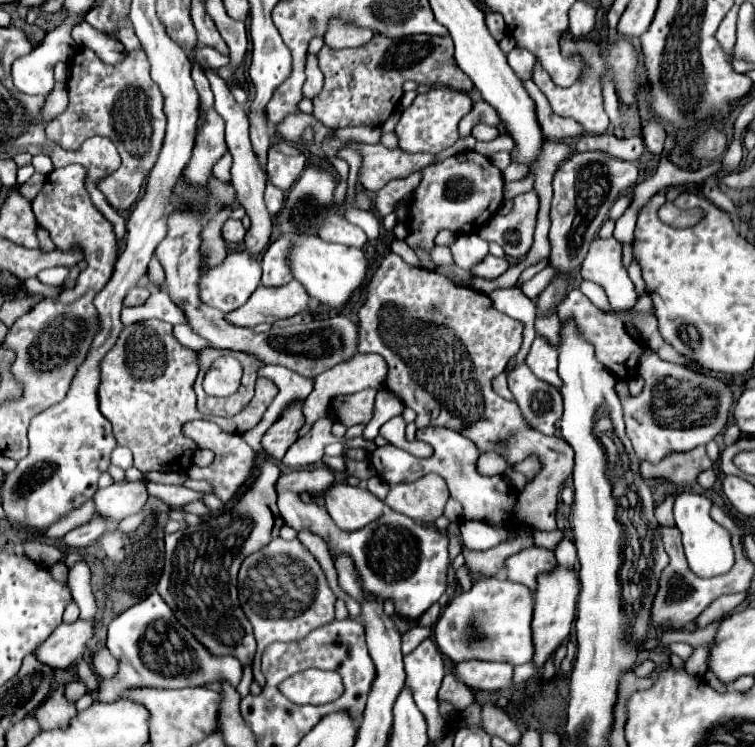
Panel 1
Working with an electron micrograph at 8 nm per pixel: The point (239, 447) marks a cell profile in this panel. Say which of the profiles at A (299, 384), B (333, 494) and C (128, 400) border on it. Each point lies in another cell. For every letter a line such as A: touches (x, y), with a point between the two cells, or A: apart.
A: touches (250, 446)
B: apart
C: touches (212, 422)

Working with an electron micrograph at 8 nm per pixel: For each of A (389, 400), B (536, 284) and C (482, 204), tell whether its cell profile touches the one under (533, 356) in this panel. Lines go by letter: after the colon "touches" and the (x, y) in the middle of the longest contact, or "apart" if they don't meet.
A: apart
B: apart
C: apart

